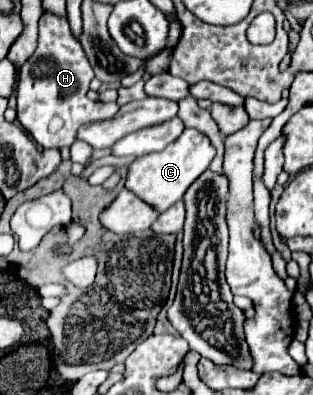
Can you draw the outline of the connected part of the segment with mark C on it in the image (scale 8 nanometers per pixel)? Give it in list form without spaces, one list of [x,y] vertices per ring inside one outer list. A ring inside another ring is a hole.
[[[184,129],[184,133],[164,151],[150,153],[132,161],[132,165],[128,167],[126,189],[136,193],[136,197],[140,197],[144,203],[152,205],[158,213],[162,213],[184,197],[186,189],[208,169],[214,155],[216,149],[210,145],[210,139],[204,133],[196,129]]]

